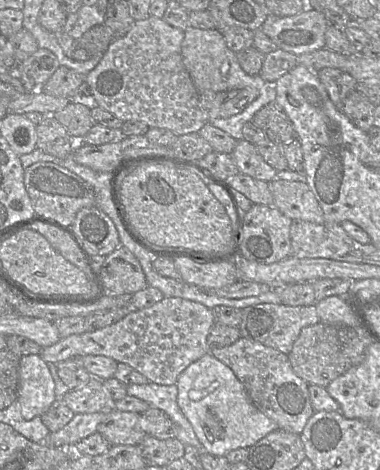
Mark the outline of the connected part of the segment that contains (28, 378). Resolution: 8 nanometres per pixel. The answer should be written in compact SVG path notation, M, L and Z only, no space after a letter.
M39 354L19 361L19 401L21 415L30 420L41 416L56 401L55 383L48 364Z

